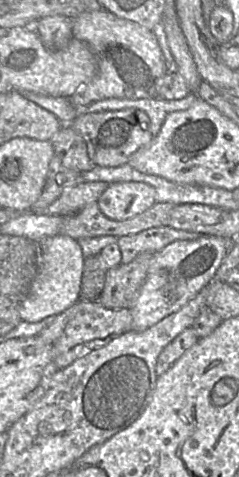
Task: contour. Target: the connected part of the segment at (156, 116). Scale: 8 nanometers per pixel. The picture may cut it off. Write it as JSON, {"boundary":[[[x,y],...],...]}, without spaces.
{"boundary":[[[190,93],[184,98],[166,100],[160,98],[130,99],[104,99],[96,101],[86,107],[78,108],[78,115],[98,109],[106,108],[135,108],[144,111],[150,119],[150,131],[153,137],[157,136],[166,117],[175,111],[186,110],[192,106],[197,99],[197,94]]]}

